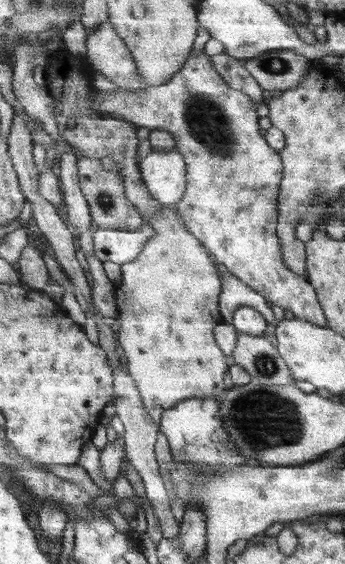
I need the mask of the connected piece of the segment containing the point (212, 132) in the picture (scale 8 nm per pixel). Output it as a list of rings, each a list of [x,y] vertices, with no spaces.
[[[202,52],[191,54],[186,65],[167,84],[149,86],[138,92],[118,89],[112,93],[98,91],[93,96],[93,108],[114,117],[132,121],[139,127],[167,130],[175,137],[176,150],[185,156],[187,164],[187,191],[174,207],[191,233],[201,240],[215,256],[217,262],[235,274],[254,291],[263,294],[270,303],[290,310],[294,318],[312,324],[328,325],[325,309],[317,297],[317,290],[307,277],[289,269],[277,233],[279,223],[279,196],[283,179],[283,160],[260,134],[258,106],[248,94],[230,87],[224,77],[214,69],[211,56]]]

